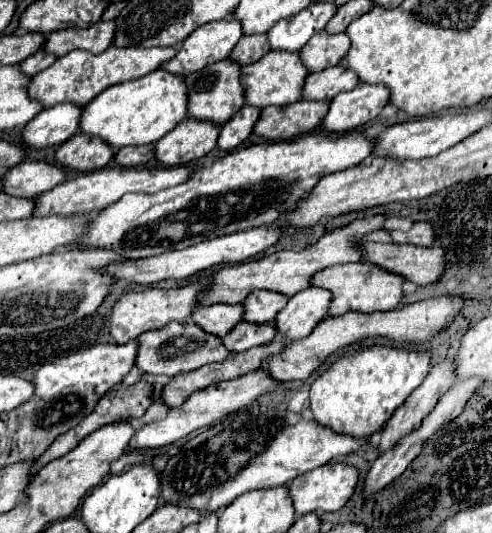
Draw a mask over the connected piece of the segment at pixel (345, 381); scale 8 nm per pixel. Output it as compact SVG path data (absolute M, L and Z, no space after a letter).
M373 345L359 347L335 363L331 363L311 385L311 411L321 425L355 437L369 437L379 431L397 407L405 403L409 393L421 385L431 367L431 355L391 347Z

